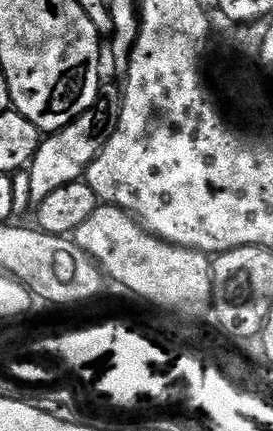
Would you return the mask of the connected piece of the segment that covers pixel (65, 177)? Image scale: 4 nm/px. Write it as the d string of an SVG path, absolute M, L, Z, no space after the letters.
M94 107L79 115L70 125L57 133L48 134L35 151L27 170L31 177L30 199L34 206L41 206L49 195L61 187L80 182L111 139L115 128L115 113L109 109Z

